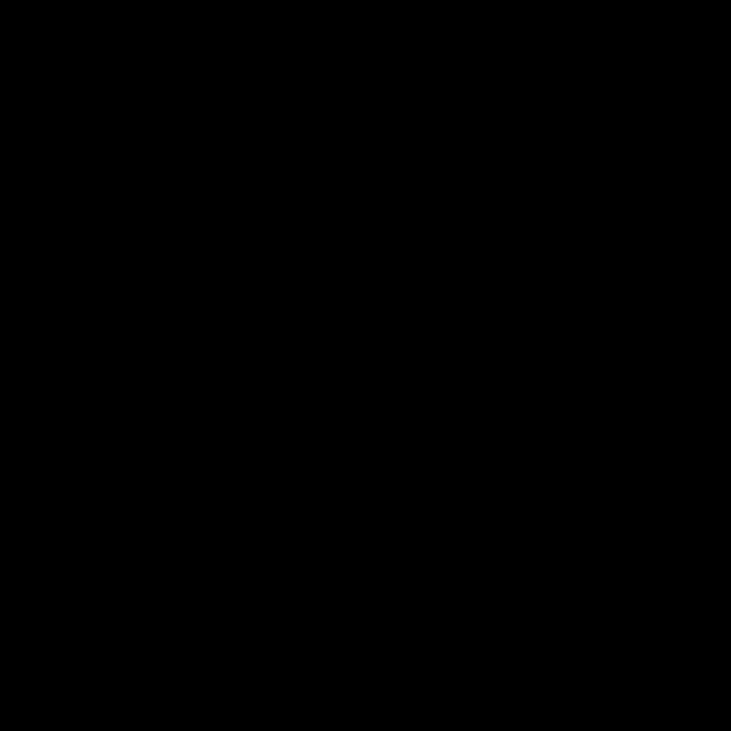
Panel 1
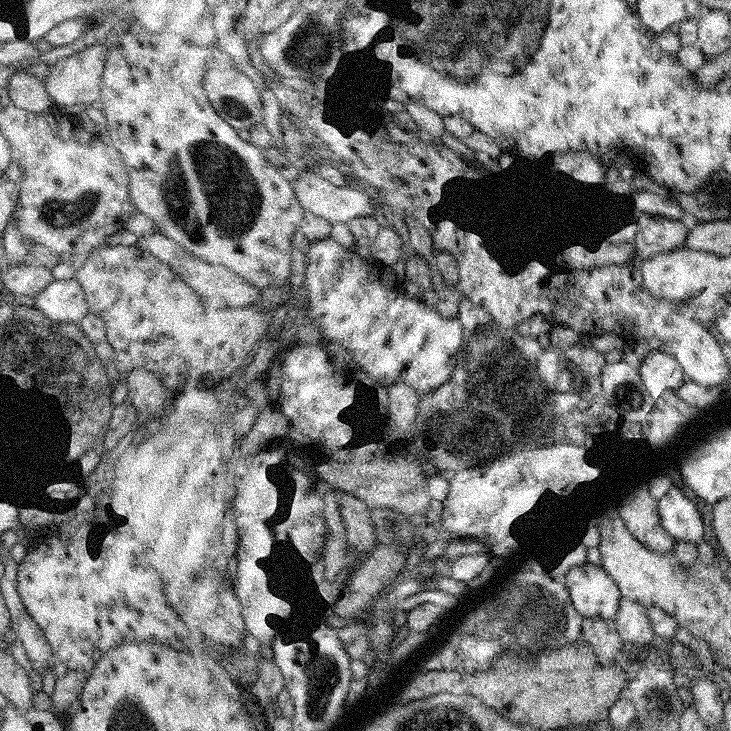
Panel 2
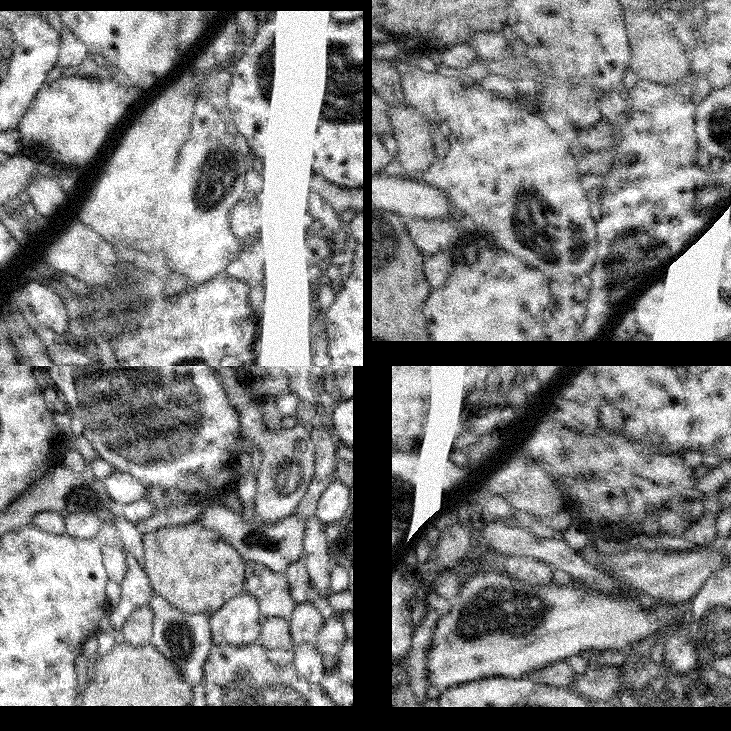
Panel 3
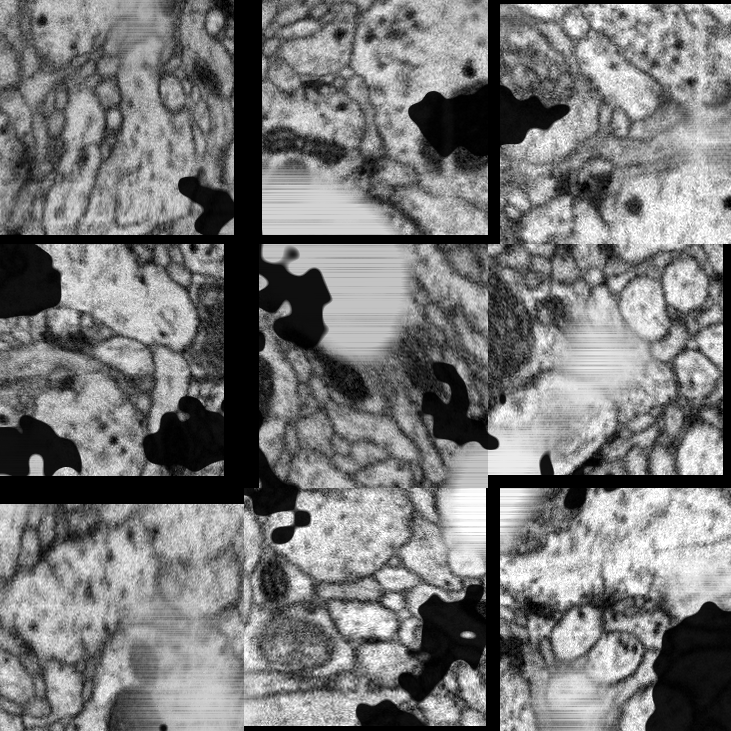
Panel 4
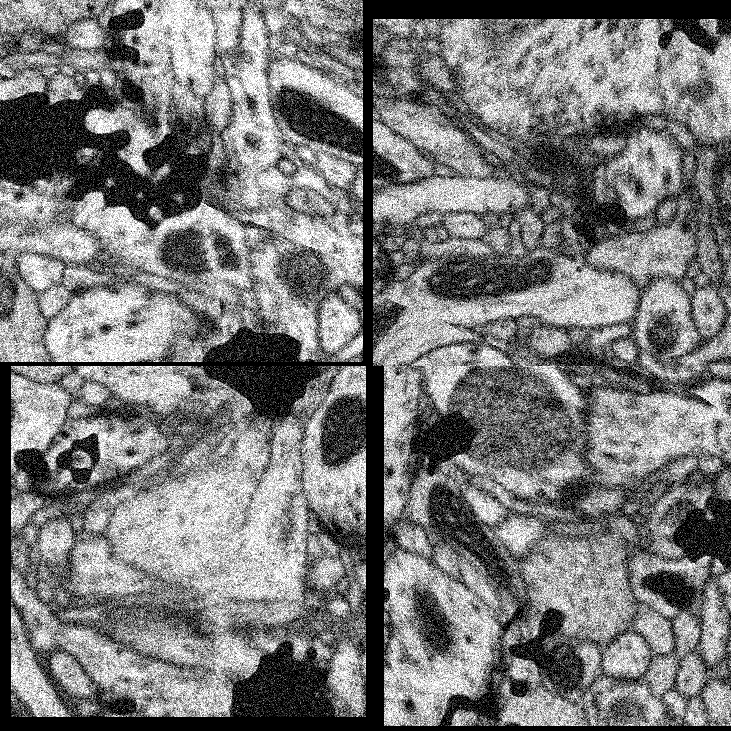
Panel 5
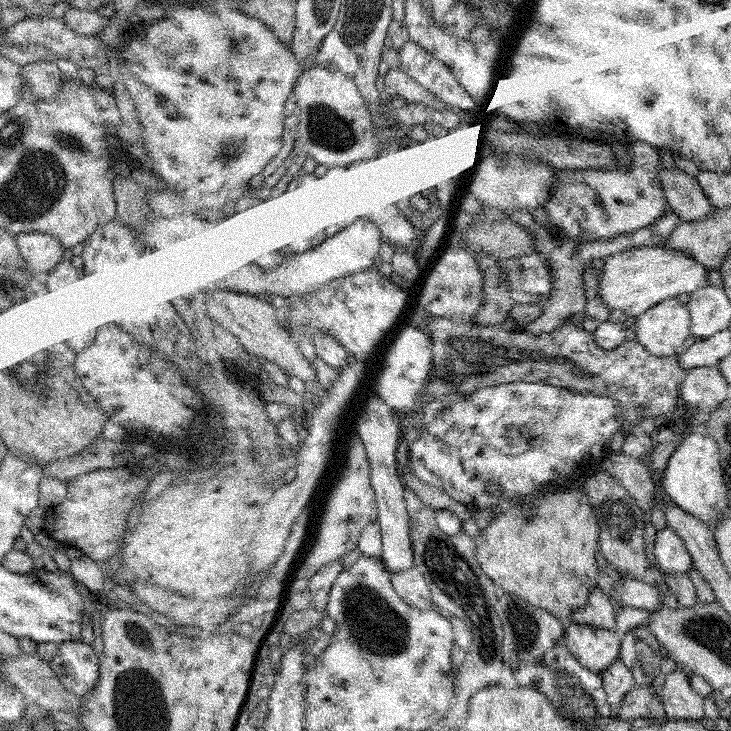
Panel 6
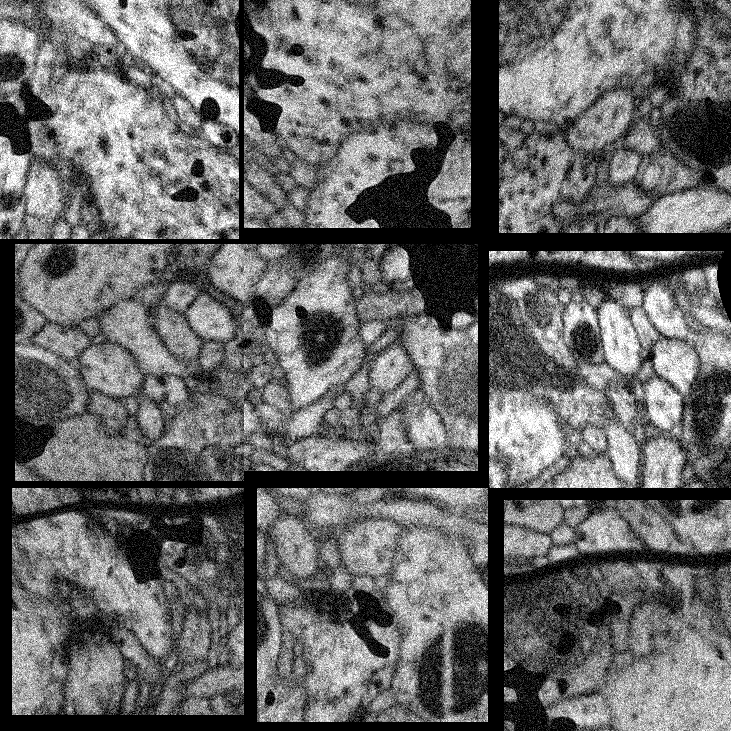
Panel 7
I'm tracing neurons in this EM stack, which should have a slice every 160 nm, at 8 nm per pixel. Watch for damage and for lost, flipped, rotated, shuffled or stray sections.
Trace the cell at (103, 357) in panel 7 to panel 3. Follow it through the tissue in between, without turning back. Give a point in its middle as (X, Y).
(240, 621)

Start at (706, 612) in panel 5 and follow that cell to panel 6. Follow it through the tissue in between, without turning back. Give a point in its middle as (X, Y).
(682, 703)

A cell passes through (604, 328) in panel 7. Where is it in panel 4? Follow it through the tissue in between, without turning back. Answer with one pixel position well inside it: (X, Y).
(643, 306)

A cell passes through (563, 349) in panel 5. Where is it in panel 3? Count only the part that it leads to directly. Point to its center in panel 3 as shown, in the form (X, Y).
(600, 683)

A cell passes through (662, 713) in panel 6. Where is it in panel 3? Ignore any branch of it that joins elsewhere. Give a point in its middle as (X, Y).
(307, 622)

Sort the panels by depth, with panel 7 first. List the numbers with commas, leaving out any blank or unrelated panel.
7, 2, 4, 6, 5, 3

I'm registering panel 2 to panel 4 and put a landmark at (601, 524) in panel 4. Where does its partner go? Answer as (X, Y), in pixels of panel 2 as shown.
(570, 70)

